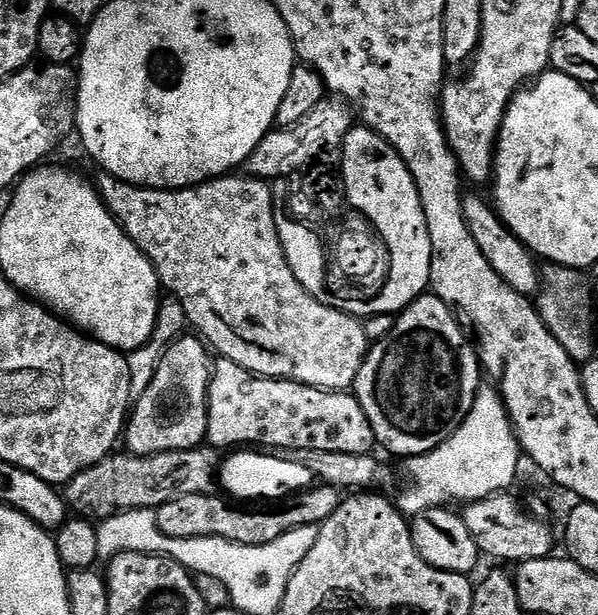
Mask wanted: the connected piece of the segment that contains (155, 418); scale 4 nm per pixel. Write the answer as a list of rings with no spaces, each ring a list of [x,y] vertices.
[[[186,333],[175,339],[163,352],[152,383],[133,404],[124,428],[125,450],[131,455],[155,455],[203,446],[211,370],[212,355],[201,338]]]

